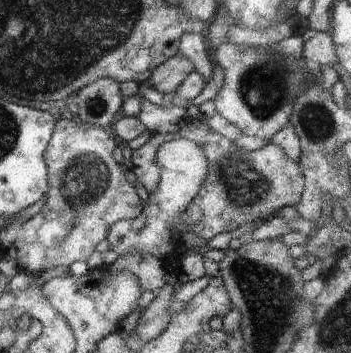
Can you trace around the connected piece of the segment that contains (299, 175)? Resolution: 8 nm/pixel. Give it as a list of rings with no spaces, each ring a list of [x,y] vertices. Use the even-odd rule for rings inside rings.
[[[187,118],[187,124],[179,132],[154,133],[139,148],[132,150],[131,170],[148,194],[155,192],[159,184],[160,169],[155,160],[157,148],[164,142],[187,138],[202,147],[208,158],[207,176],[198,195],[183,210],[180,223],[188,224],[189,231],[208,242],[217,234],[231,232],[248,222],[265,220],[276,215],[285,206],[297,206],[305,192],[303,170],[299,160],[293,161],[274,143],[266,143],[257,150],[238,147],[229,138],[211,132],[201,119]]]

